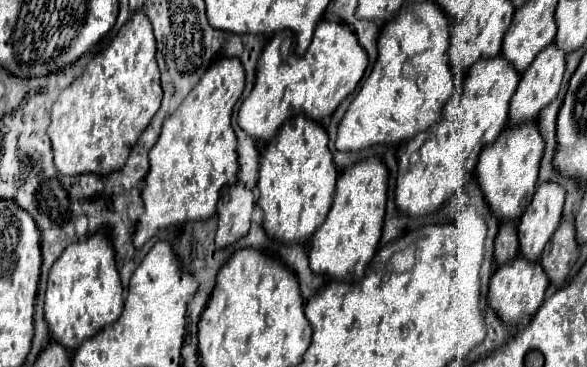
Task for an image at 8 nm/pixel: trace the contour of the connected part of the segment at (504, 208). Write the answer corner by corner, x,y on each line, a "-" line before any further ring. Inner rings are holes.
523,122
523,126
507,126
491,146
483,148
483,154
479,154
475,174
491,212
499,220
521,218
523,210
533,198
541,158
543,158
543,136
539,134
535,122

